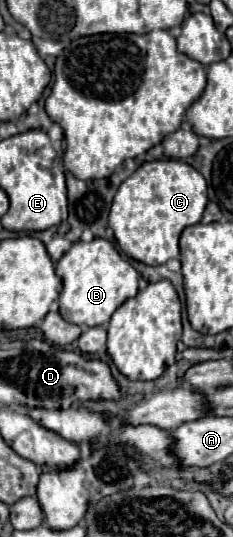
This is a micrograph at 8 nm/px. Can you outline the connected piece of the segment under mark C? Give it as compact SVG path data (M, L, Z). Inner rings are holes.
M152 160L144 162L120 184L110 208L108 224L126 256L158 266L180 256L178 238L186 226L200 222L206 204L206 180L198 170L180 160Z

